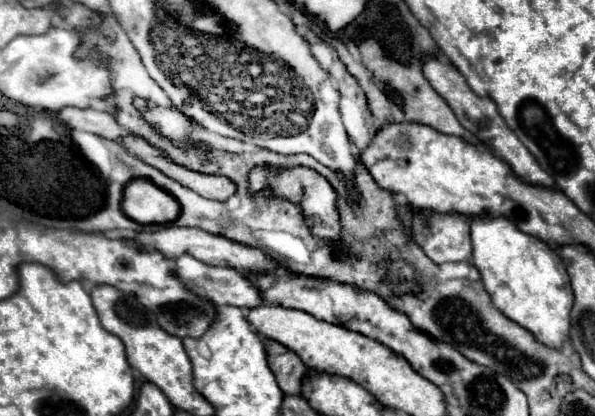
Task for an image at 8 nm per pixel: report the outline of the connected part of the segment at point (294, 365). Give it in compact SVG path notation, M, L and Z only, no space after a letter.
M264 339L264 343L266 343L266 355L268 355L270 369L276 375L280 389L286 395L300 395L302 379L308 373L304 363L298 359L298 355L294 355L290 349L280 345L278 341Z

